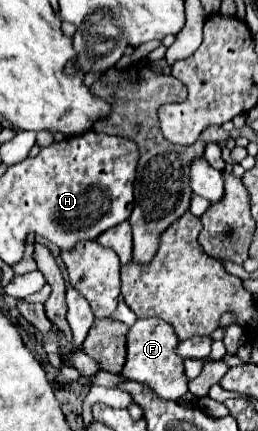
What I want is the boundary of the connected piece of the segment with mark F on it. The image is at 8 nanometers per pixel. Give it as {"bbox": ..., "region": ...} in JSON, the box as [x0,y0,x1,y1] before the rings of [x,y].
{"bbox":[123,318,187,400],"region":[[[137,318],[135,324],[127,332],[127,360],[123,366],[123,378],[135,380],[147,388],[151,388],[163,400],[179,400],[187,394],[187,382],[183,368],[183,358],[175,354],[175,346],[179,338],[171,324],[159,318]]]}

